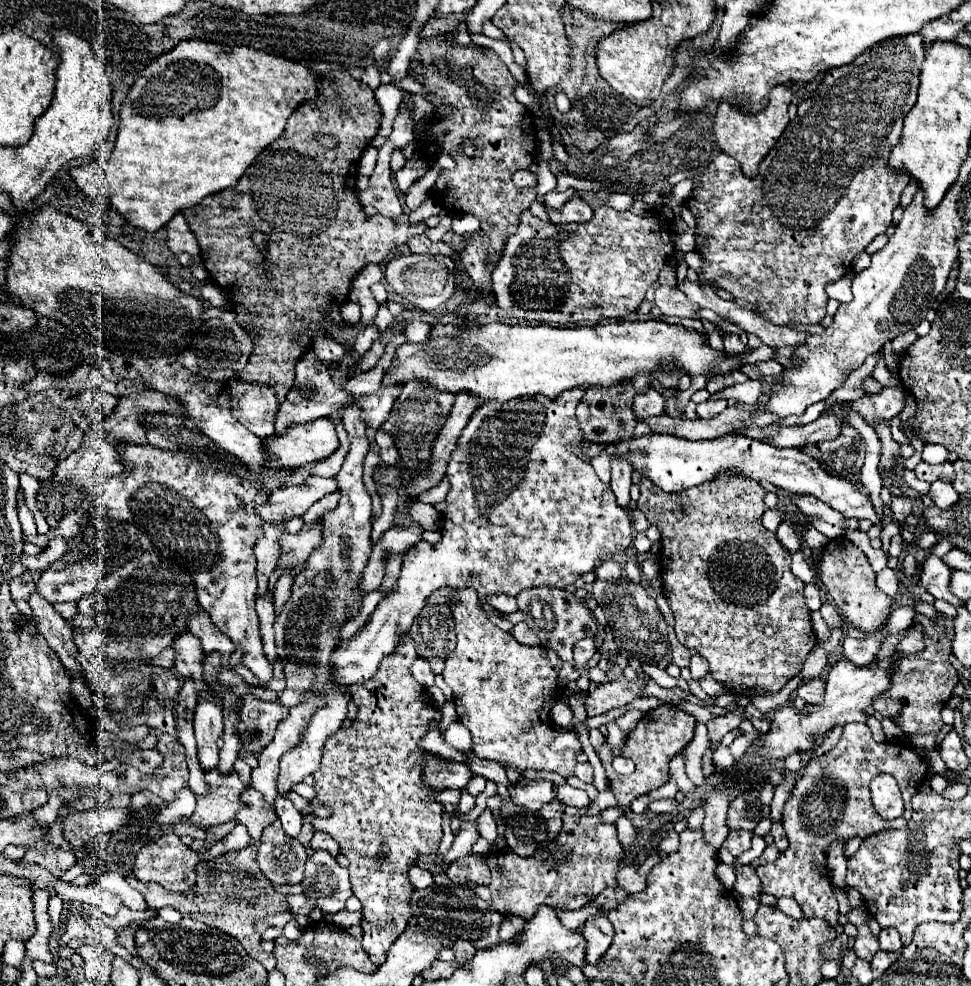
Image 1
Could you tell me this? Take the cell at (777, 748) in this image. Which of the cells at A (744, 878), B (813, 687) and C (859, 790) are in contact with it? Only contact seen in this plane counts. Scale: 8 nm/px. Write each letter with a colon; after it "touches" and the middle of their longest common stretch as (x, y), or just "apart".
A: apart
B: touches (823, 695)
C: touches (853, 722)

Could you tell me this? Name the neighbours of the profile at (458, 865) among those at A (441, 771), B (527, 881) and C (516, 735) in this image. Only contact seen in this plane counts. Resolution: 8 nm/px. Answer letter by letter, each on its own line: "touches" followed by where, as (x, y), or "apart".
A: apart
B: touches (488, 869)
C: apart

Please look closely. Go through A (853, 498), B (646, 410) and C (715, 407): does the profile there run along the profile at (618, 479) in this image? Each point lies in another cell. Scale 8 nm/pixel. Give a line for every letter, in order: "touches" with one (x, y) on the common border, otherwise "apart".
A: touches (628, 458)
B: apart
C: apart

